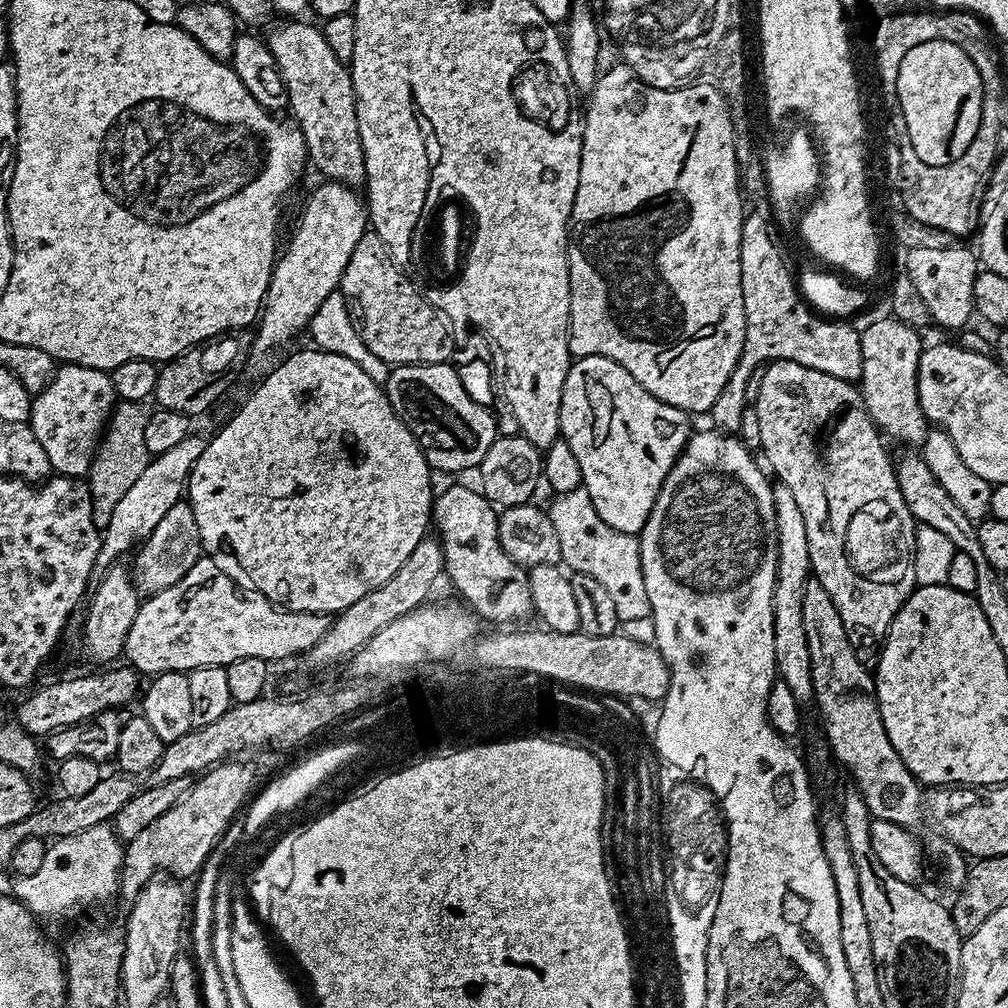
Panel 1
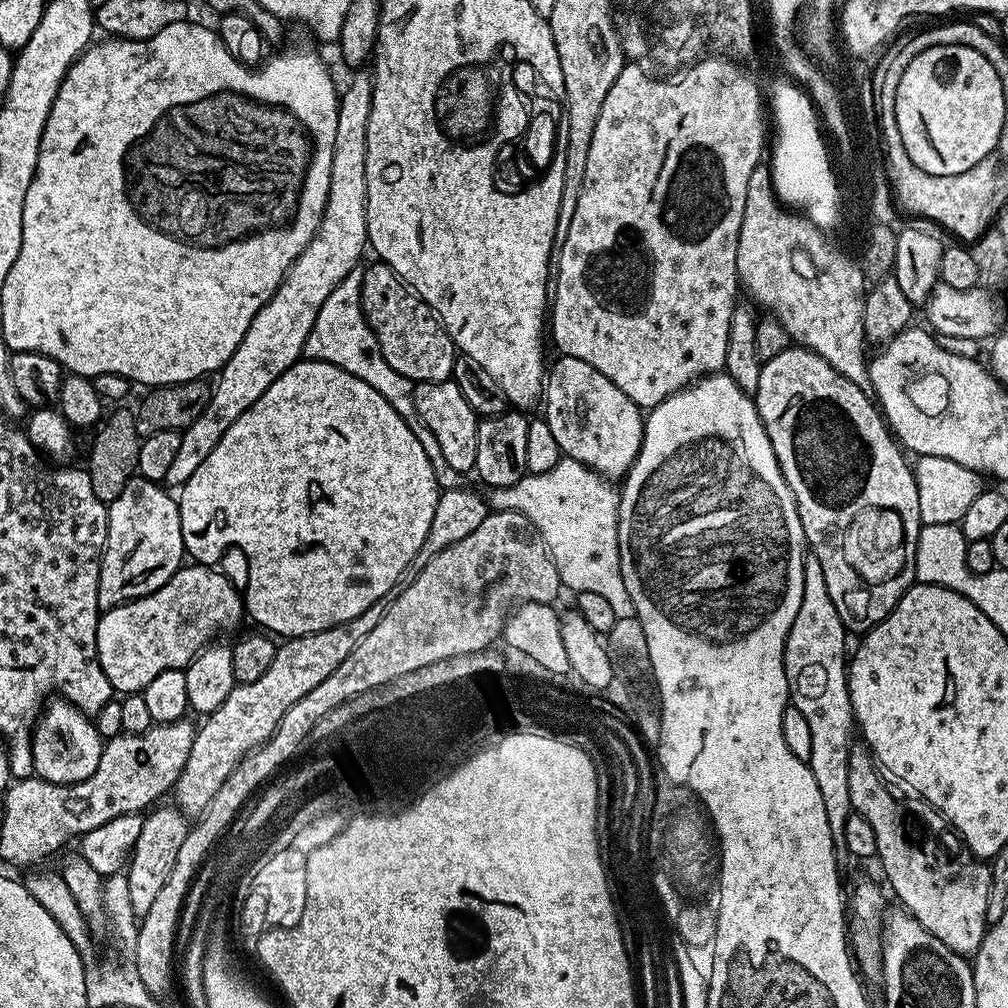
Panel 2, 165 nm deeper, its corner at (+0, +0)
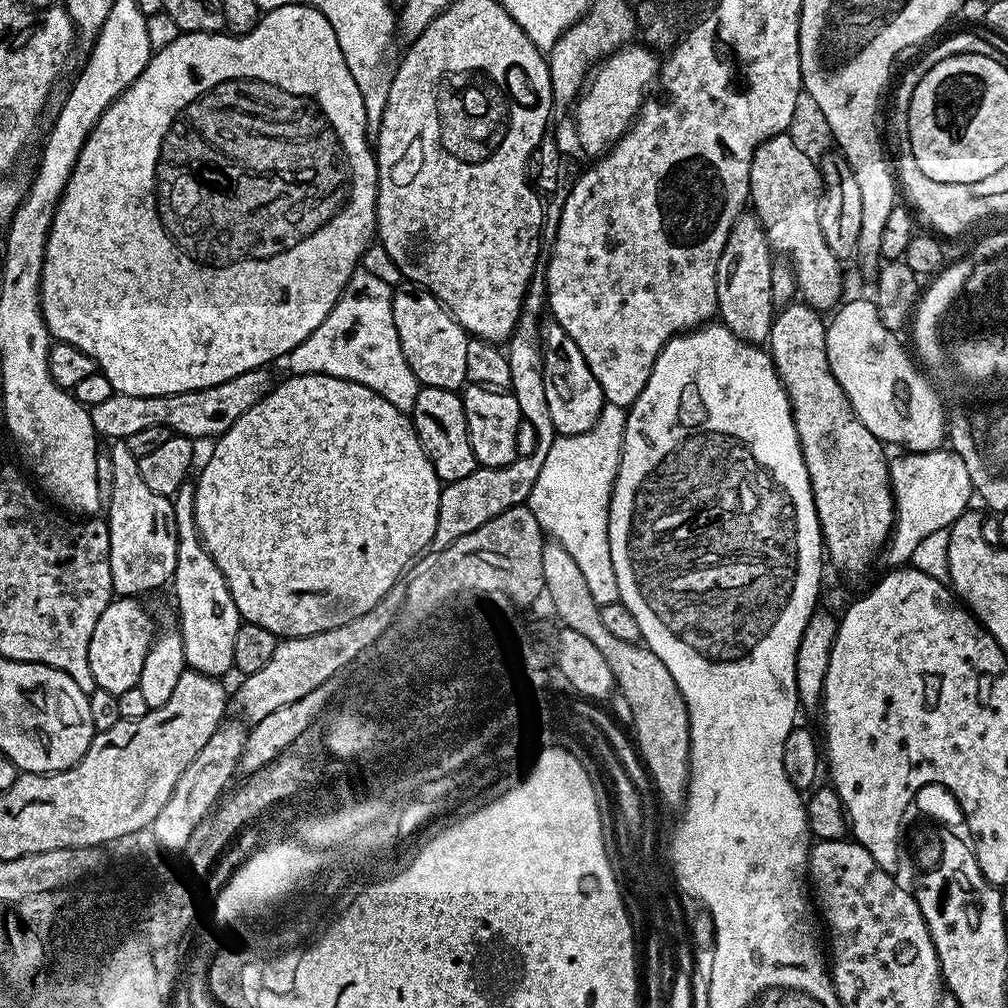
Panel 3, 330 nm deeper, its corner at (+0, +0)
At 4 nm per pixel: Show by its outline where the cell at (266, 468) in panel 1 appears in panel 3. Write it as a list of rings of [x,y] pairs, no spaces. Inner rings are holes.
[[[306,374],[305,376],[289,375],[288,380],[277,383],[246,414],[230,426],[215,441],[212,457],[204,464],[200,477],[194,480],[196,497],[194,498],[194,514],[196,525],[204,548],[214,558],[218,570],[228,583],[230,594],[234,598],[234,606],[238,606],[241,621],[257,624],[270,630],[277,638],[293,636],[309,636],[326,630],[334,630],[346,626],[360,615],[365,615],[391,588],[399,585],[400,575],[409,571],[408,563],[427,546],[436,540],[436,523],[438,522],[438,502],[442,482],[424,452],[412,421],[403,412],[399,412],[386,398],[374,394],[366,386],[358,382],[350,382],[333,376],[322,374]]]

